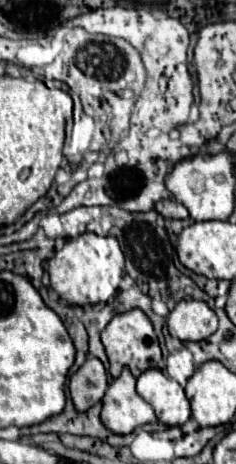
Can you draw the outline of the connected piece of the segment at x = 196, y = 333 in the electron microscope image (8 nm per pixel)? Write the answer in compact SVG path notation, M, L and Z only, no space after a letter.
M182 299L170 313L168 331L180 341L200 341L210 337L218 327L216 313L196 299Z

